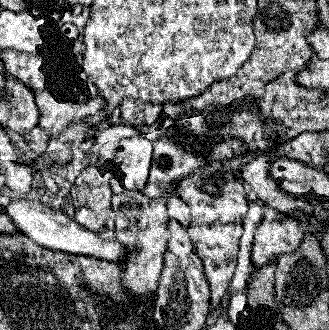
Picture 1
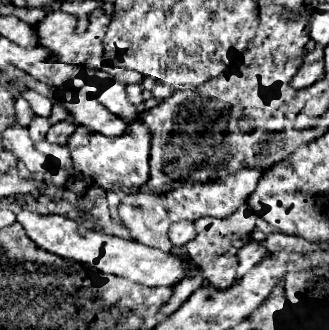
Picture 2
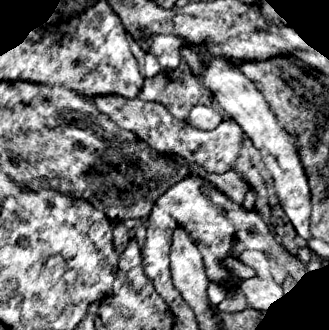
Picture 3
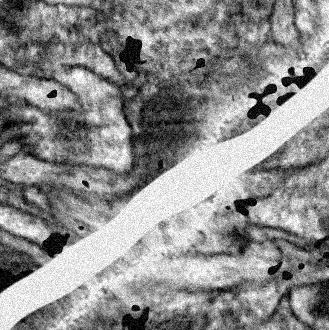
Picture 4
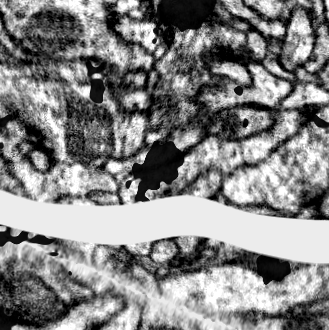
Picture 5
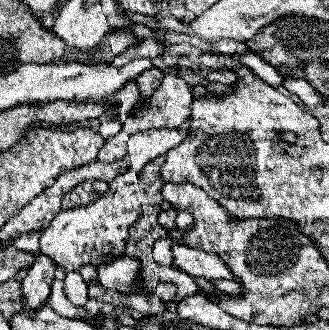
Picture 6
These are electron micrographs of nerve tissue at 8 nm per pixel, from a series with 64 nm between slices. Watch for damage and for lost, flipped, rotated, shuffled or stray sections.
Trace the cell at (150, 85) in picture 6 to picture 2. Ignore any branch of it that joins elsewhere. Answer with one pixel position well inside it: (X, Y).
(182, 232)

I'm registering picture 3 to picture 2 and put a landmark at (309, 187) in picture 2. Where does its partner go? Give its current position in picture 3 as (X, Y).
(79, 58)

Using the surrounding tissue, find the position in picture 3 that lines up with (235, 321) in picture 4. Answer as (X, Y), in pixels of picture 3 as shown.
(236, 24)

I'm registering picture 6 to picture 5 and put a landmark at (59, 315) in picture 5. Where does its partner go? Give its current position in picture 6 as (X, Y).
(264, 16)

